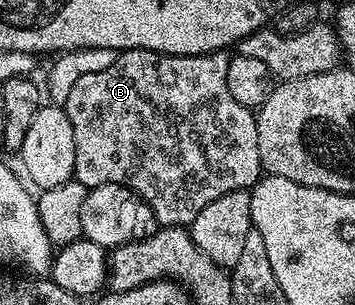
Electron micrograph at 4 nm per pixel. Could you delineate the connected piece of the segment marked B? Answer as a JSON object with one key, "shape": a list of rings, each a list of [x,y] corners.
{"shape":[[[125,50],[117,53],[114,64],[102,72],[87,72],[74,83],[74,88],[67,96],[63,107],[70,120],[70,128],[74,128],[74,178],[75,181],[89,188],[102,184],[118,184],[128,186],[135,194],[140,194],[150,204],[157,223],[161,227],[191,227],[192,221],[210,204],[218,200],[218,196],[226,196],[226,192],[247,190],[256,185],[262,177],[260,153],[258,152],[258,128],[256,114],[249,107],[238,104],[234,96],[230,96],[230,88],[226,88],[226,68],[229,55],[224,50],[215,50],[213,54],[159,54],[153,50]]]}

